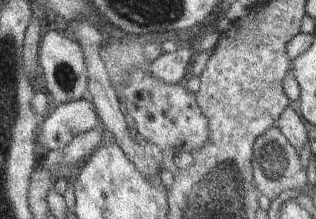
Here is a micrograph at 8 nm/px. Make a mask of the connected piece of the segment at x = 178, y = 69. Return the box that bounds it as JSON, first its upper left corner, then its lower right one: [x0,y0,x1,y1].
[149,44,193,84]

